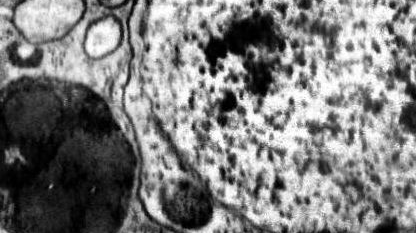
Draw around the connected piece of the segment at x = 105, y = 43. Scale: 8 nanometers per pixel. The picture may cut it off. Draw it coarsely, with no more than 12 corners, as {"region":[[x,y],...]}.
{"region":[[114,16],[88,28],[84,50],[102,58],[120,44],[120,22]]}

